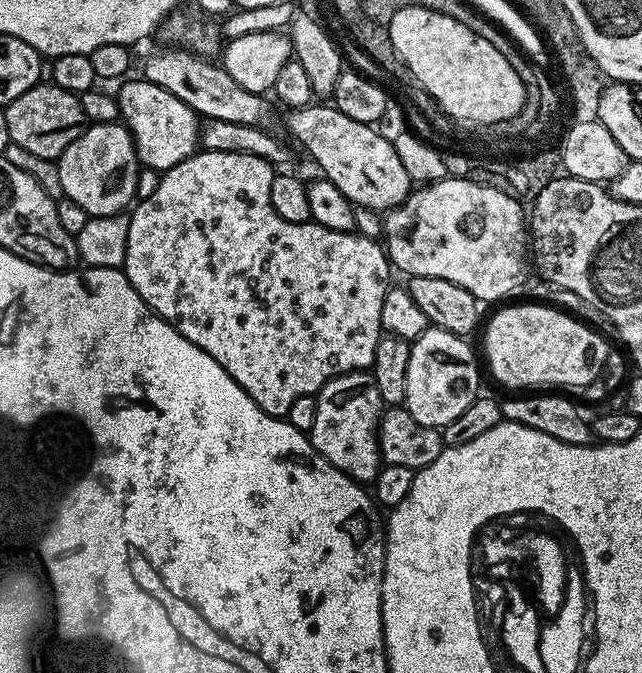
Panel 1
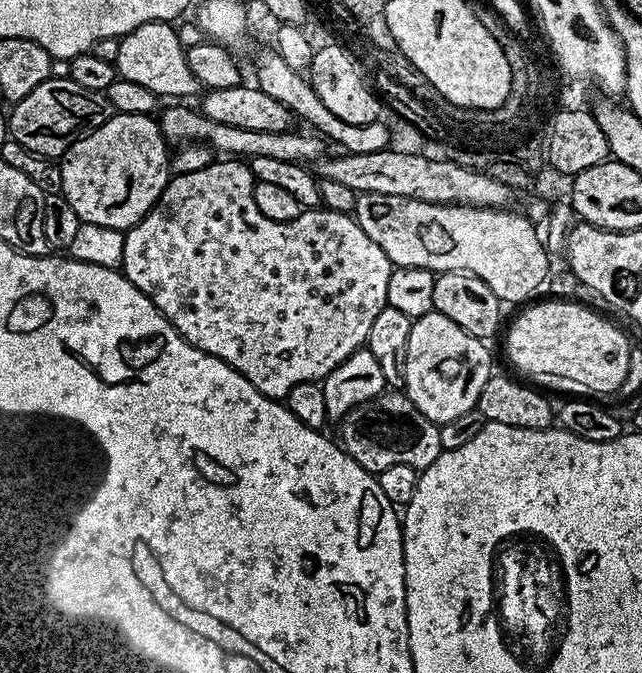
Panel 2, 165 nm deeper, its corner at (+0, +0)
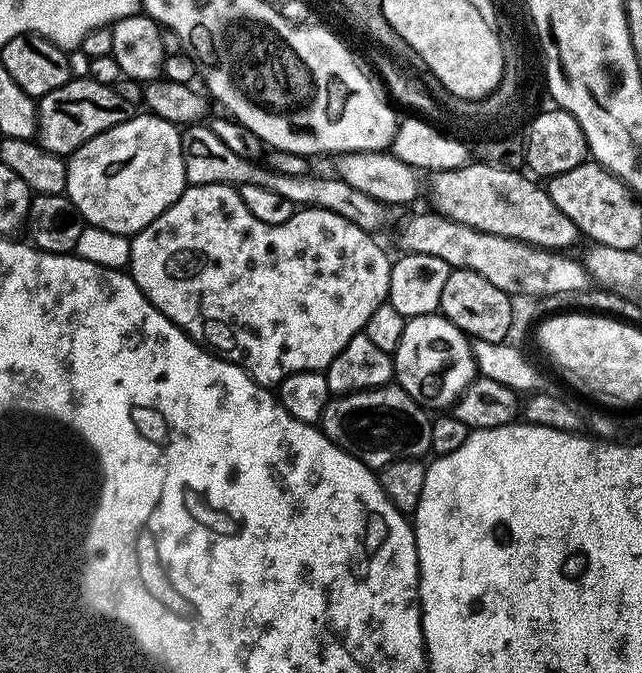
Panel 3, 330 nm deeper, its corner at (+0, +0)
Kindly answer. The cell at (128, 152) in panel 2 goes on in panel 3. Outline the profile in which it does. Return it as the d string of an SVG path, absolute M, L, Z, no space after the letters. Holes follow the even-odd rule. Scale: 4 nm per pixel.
M135 114L126 122L90 138L67 157L66 195L91 227L133 237L171 206L188 179L182 162L181 129L151 114Z

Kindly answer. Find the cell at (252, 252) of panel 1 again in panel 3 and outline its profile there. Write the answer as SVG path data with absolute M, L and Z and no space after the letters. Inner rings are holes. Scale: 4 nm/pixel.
M194 184L185 187L174 203L165 210L161 216L154 218L150 226L146 226L141 232L131 237L130 258L128 259L127 271L132 280L146 294L146 298L170 322L174 322L184 331L187 336L192 337L198 344L207 346L217 356L231 360L245 368L258 384L265 386L279 385L280 381L291 372L302 370L314 370L319 372L327 369L330 362L344 347L350 338L363 333L366 322L370 322L370 314L378 310L378 306L386 303L388 298L388 287L390 286L390 270L392 260L390 256L380 249L377 237L371 232L364 231L354 222L342 218L325 208L301 207L286 222L281 224L267 224L258 222L250 210L246 210L246 202L242 202L239 191L230 184Z

